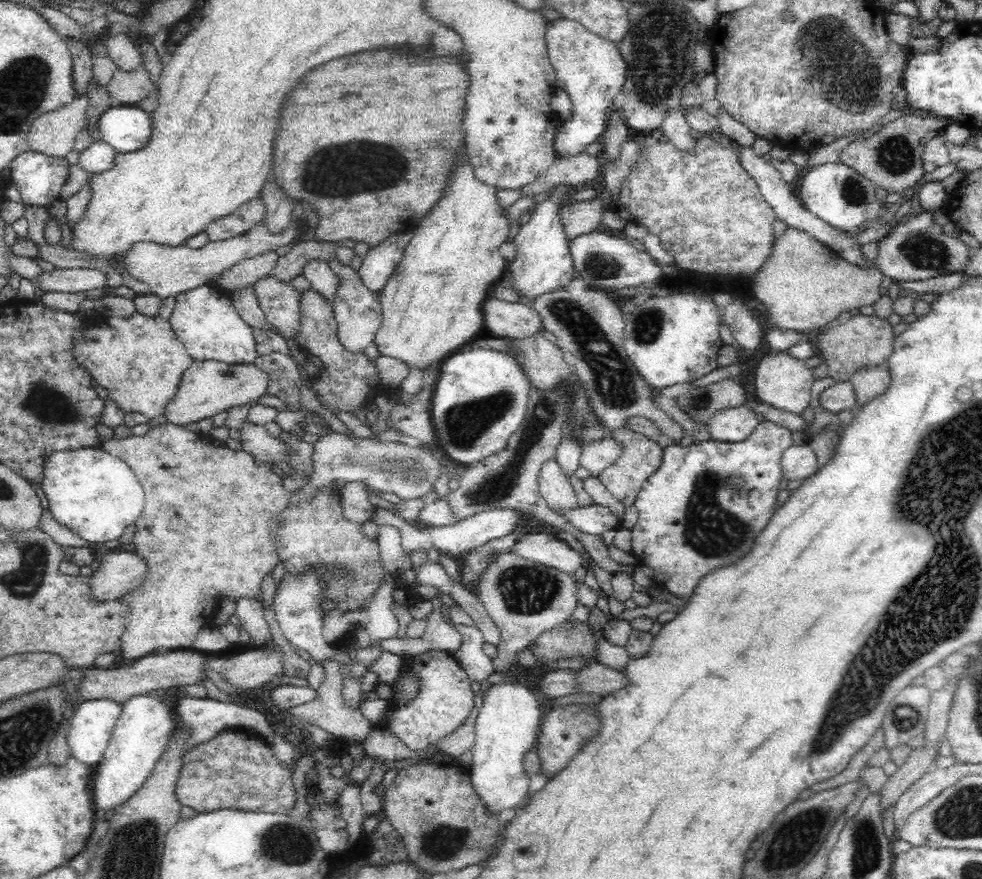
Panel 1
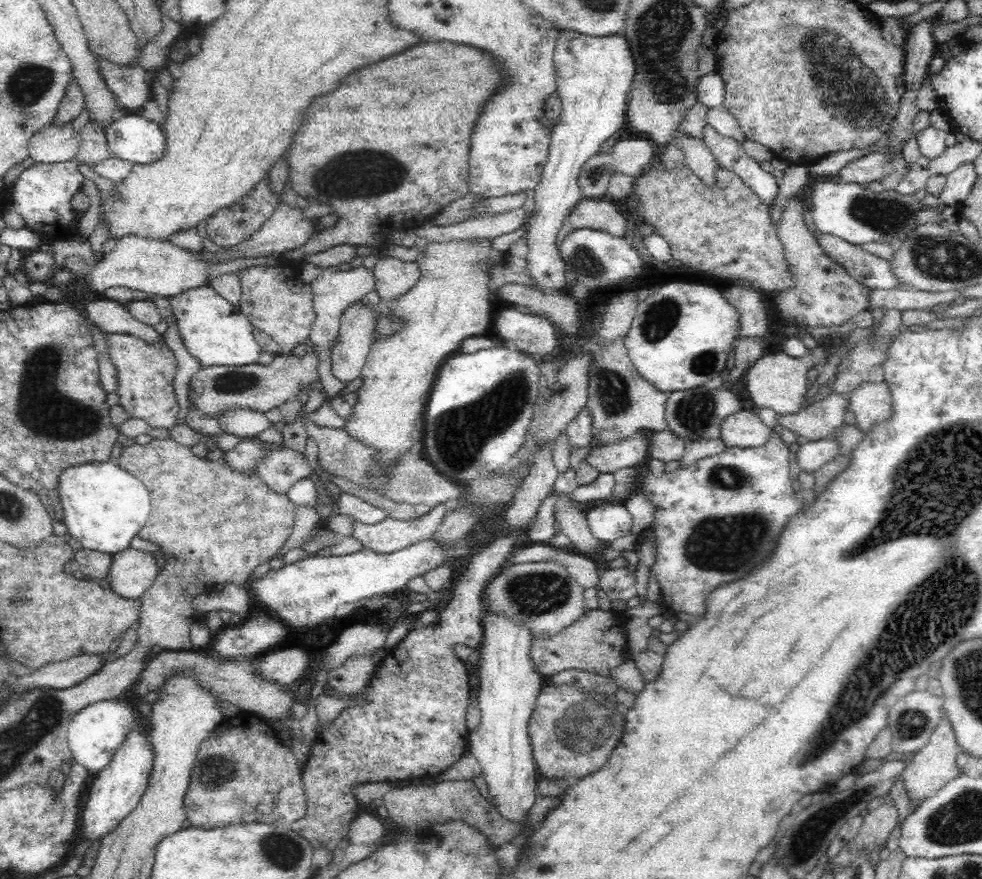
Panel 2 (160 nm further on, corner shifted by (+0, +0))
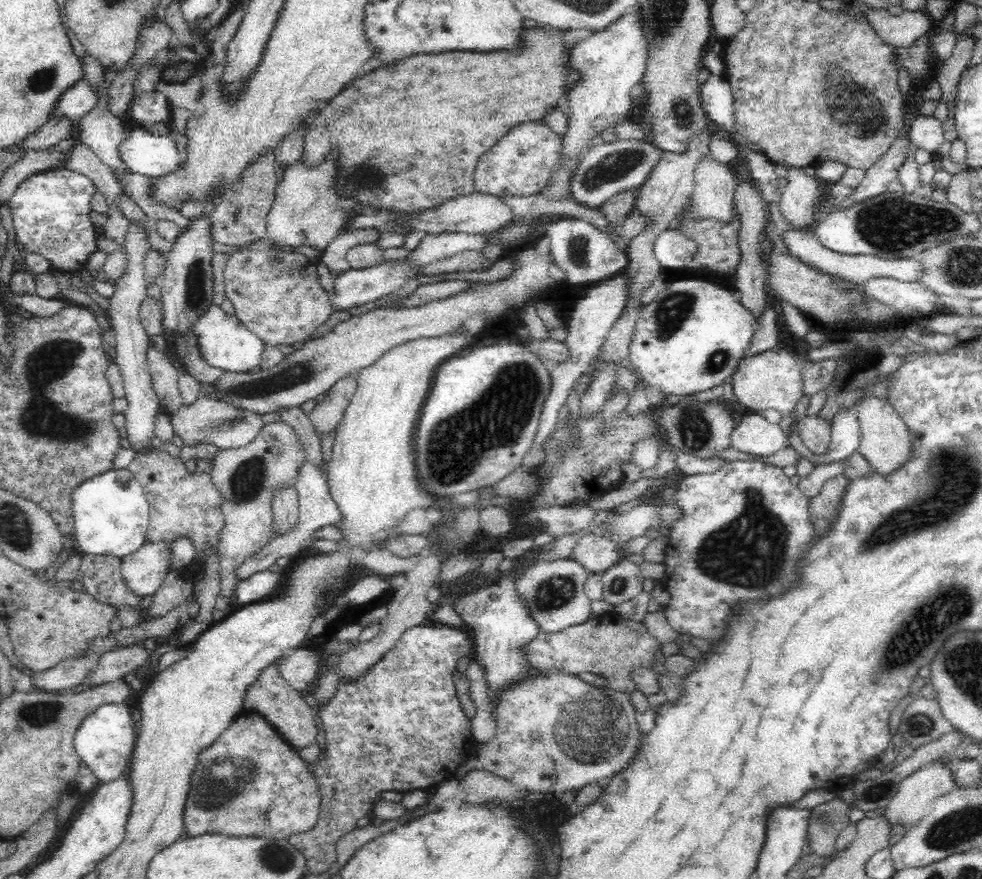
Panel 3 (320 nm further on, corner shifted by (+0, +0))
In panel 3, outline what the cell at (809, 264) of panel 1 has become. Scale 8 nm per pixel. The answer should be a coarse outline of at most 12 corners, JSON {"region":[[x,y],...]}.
{"region":[[786,168],[779,210],[791,229],[809,228],[818,181]]}

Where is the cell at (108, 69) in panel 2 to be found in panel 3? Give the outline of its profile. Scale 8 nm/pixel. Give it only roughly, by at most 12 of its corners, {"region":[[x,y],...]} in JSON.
{"region":[[153,91],[135,98],[130,114],[141,125],[170,129],[167,96]]}

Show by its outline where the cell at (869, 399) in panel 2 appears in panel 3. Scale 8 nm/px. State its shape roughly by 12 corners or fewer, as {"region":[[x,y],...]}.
{"region":[[889,402],[858,408],[858,453],[885,477],[908,461],[912,436]]}

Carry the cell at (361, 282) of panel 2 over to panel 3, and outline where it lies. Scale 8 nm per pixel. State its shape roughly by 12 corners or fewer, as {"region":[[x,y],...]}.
{"region":[[426,234],[404,260],[348,269],[332,308],[365,308],[438,260],[482,251],[484,238]]}

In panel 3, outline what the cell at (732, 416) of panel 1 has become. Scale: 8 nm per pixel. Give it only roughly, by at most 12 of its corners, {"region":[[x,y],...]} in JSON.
{"region":[[760,412],[743,416],[731,447],[770,456],[790,446]]}

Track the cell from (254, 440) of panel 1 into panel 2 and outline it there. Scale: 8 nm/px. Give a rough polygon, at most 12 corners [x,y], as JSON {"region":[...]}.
{"region":[[268,445],[255,464],[270,489],[287,494],[316,472],[302,452]]}

